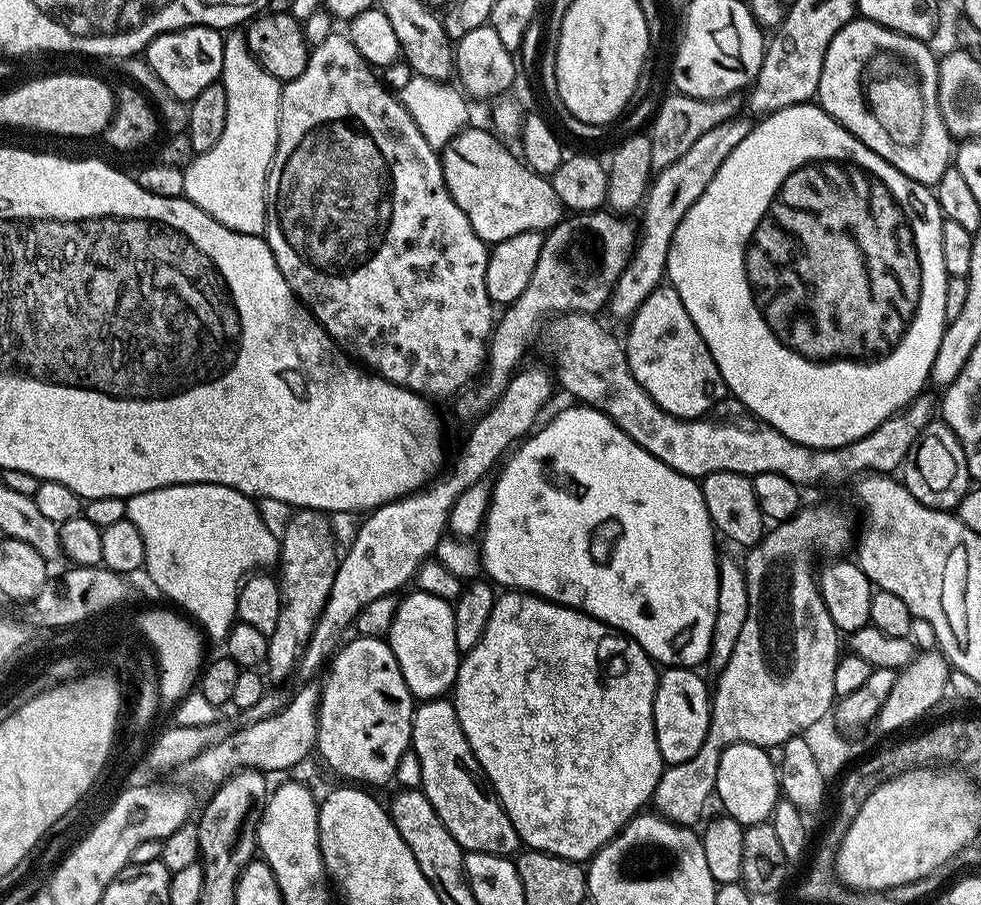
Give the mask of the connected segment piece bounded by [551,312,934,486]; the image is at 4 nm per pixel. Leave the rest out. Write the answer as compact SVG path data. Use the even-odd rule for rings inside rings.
M565 312L551 321L552 356L556 359L554 376L559 387L561 384L570 395L577 396L575 399L579 403L587 404L589 408L597 408L602 414L609 416L626 435L634 438L634 442L638 442L638 446L642 446L642 450L654 454L654 458L666 462L666 466L678 470L678 474L703 478L715 472L733 472L753 477L763 472L777 472L782 474L782 478L790 478L790 482L801 486L844 484L847 480L852 482L869 474L892 474L903 465L914 442L920 439L922 430L934 419L931 398L928 394L921 394L900 412L895 412L890 418L886 418L882 426L870 430L866 438L858 438L858 442L850 442L846 446L837 448L802 446L767 426L743 428L740 424L727 424L724 420L712 421L712 418L683 420L662 410L658 402L654 402L654 398L650 398L650 394L646 394L646 390L638 386L634 374L630 374L623 343L619 339L615 340L596 319L595 315L587 312Z

